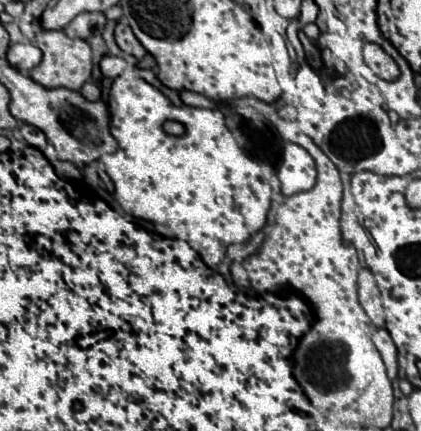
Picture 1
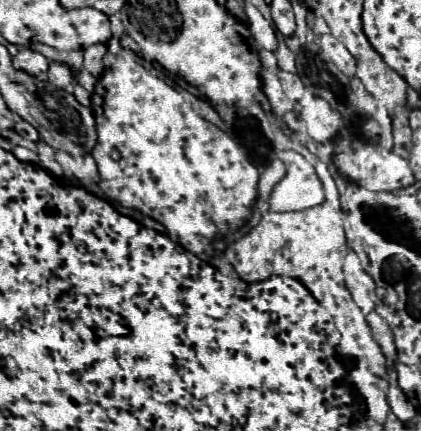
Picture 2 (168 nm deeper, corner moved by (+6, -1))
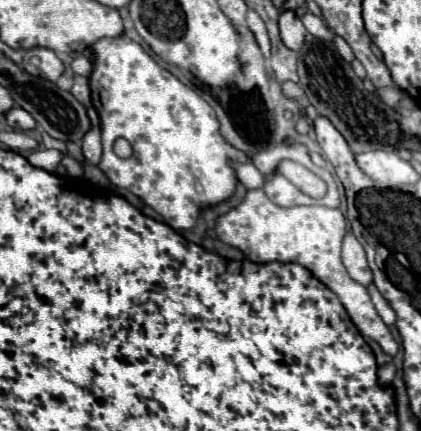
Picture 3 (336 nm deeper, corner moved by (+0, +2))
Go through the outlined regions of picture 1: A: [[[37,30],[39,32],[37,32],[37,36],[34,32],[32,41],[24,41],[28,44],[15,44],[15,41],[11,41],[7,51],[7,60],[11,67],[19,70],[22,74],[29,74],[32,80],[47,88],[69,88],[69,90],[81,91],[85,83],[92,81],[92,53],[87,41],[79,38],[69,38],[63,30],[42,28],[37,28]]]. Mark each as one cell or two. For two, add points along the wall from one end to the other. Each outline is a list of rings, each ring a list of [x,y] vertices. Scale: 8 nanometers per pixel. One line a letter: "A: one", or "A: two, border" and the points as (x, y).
A: two, border (31, 41), (42, 53), (42, 57), (29, 74)

